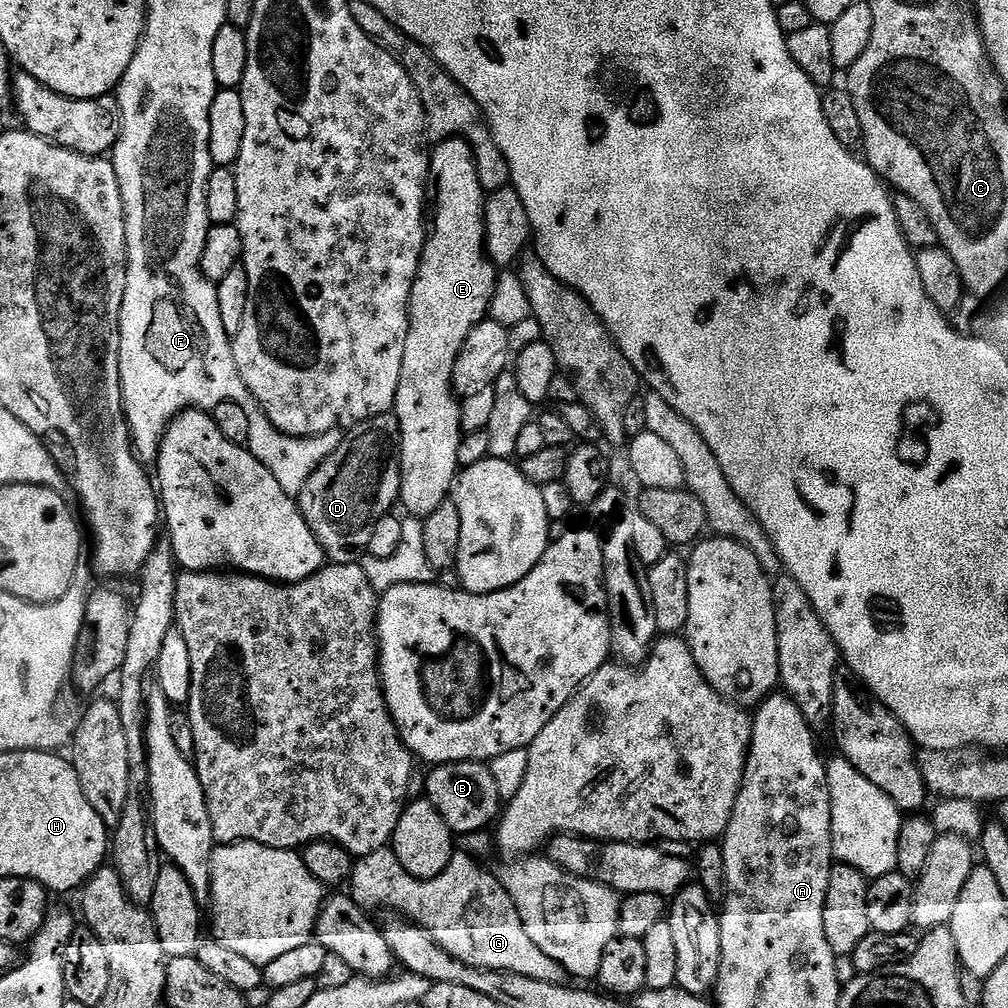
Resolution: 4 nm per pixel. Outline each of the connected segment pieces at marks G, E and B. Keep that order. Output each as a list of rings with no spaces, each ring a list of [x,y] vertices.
[[[391,847],[379,848],[353,863],[349,886],[349,895],[357,907],[366,912],[380,906],[397,910],[397,915],[426,929],[440,949],[464,965],[522,974],[526,978],[538,978],[538,982],[565,983],[563,966],[542,954],[530,941],[516,904],[499,877],[492,876],[474,862],[459,864],[452,861],[442,874],[428,880],[416,880],[400,865]]]
[[[459,138],[442,140],[431,149],[430,184],[434,189],[434,196],[436,192],[436,225],[433,228],[431,225],[430,235],[424,241],[424,256],[420,260],[420,269],[412,287],[412,325],[406,338],[406,350],[402,358],[402,378],[398,382],[398,394],[396,395],[396,407],[394,409],[394,414],[400,423],[400,433],[402,434],[402,486],[400,487],[399,503],[402,505],[402,508],[404,504],[405,510],[408,511],[407,515],[412,518],[425,518],[434,514],[453,495],[456,477],[462,468],[459,458],[460,444],[464,441],[466,435],[462,424],[462,414],[460,413],[462,404],[454,387],[456,363],[460,358],[460,352],[464,349],[464,344],[470,338],[470,334],[489,315],[498,289],[498,276],[496,278],[498,268],[488,254],[488,229],[484,221],[486,193],[484,187],[480,185],[476,156],[473,154],[472,147],[468,145],[467,140]]]
[[[463,760],[435,765],[431,771],[424,780],[423,795],[434,806],[434,810],[442,814],[442,822],[446,822],[446,826],[457,837],[485,831],[489,827],[487,824],[491,825],[501,815],[502,801],[498,794],[498,782],[494,782],[494,774],[487,763]]]

